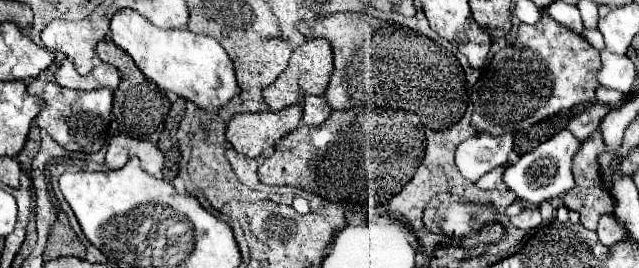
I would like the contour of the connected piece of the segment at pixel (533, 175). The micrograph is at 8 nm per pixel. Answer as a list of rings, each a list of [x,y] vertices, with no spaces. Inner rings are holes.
[[[568,130],[558,132],[556,136],[552,136],[550,140],[546,140],[538,148],[528,152],[528,154],[522,154],[518,162],[506,166],[504,176],[502,176],[506,188],[514,196],[518,196],[520,200],[526,200],[534,206],[540,206],[542,202],[552,200],[552,198],[572,190],[575,185],[571,170],[572,156],[574,156],[578,146],[580,146],[580,140],[576,140],[572,136],[572,132],[568,132]]]

